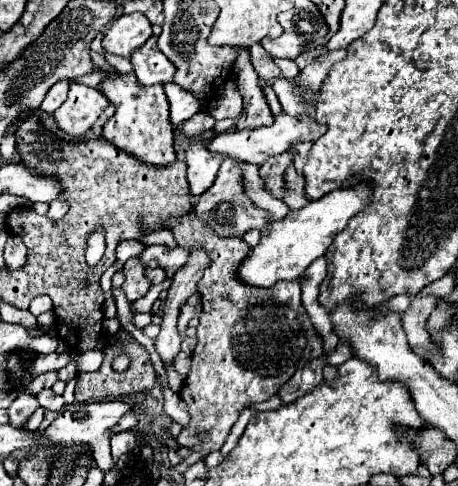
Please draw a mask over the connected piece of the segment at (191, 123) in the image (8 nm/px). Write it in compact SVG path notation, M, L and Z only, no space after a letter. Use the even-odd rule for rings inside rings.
M199 111L181 125L181 135L187 139L199 139L205 131L211 131L213 125L215 119L207 111Z

